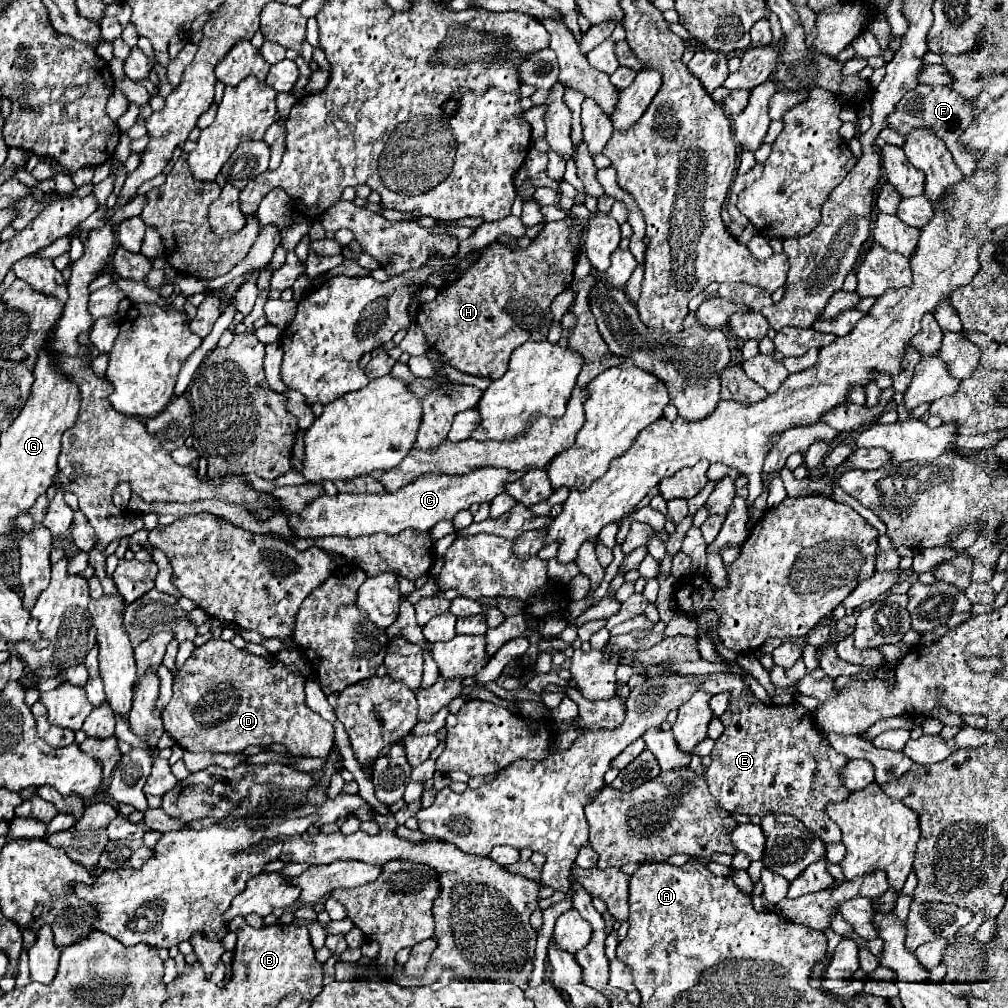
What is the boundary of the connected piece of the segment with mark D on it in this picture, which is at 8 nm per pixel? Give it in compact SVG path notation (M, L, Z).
M219 638L193 650L183 668L173 676L173 698L163 710L163 726L175 738L175 742L189 752L213 752L213 754L233 754L243 752L251 744L283 744L289 754L301 756L311 754L327 758L333 746L333 726L325 722L305 704L303 676L291 676L281 662L271 666L267 660L235 648L231 642Z

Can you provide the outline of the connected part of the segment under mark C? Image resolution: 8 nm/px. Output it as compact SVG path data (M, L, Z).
M479 468L463 476L445 476L445 474L423 474L411 484L399 488L395 494L381 492L381 494L335 494L335 496L319 496L307 504L307 508L301 514L291 514L289 518L289 528L295 536L299 538L323 538L323 536L345 536L345 538L359 538L359 536L371 536L377 532L385 534L399 534L407 528L415 530L431 530L437 522L441 520L453 520L457 512L467 510L471 504L483 504L491 502L497 494L505 492L505 484L515 482L527 472L529 468L523 470L505 470L505 468Z

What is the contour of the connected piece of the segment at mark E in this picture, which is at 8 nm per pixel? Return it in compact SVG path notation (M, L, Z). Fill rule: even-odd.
M707 674L707 684L703 684L703 690L711 694L717 694L721 690L731 692L731 704L727 712L719 718L725 726L725 732L715 742L715 748L711 752L711 764L705 772L709 792L717 798L719 806L731 814L741 812L761 818L767 814L791 814L797 820L801 820L825 844L841 842L841 832L837 824L833 824L825 814L825 804L829 800L845 800L851 794L845 788L843 778L839 776L843 764L847 764L849 758L831 748L829 740L815 724L813 712L795 702L785 706L761 702L749 690L745 678L737 674Z

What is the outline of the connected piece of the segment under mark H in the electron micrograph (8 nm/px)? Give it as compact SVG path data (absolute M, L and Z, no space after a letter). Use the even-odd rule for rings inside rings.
M565 218L557 222L545 222L543 230L527 248L511 250L497 242L491 242L489 246L481 248L477 256L479 260L475 260L463 276L459 276L453 282L447 282L433 302L419 306L417 324L425 332L429 346L435 348L439 354L447 356L449 364L465 374L485 376L489 380L501 378L507 372L509 356L515 348L519 348L527 340L547 338L549 326L553 322L551 302L557 294L569 288L573 280L573 268L581 252L569 242L571 228L579 228L583 232L583 224L579 220Z

